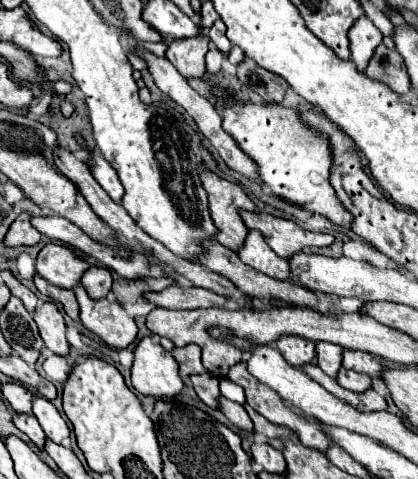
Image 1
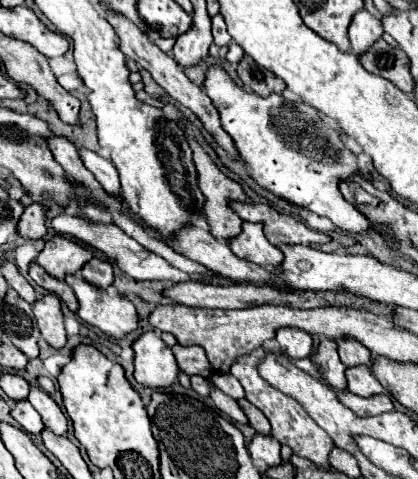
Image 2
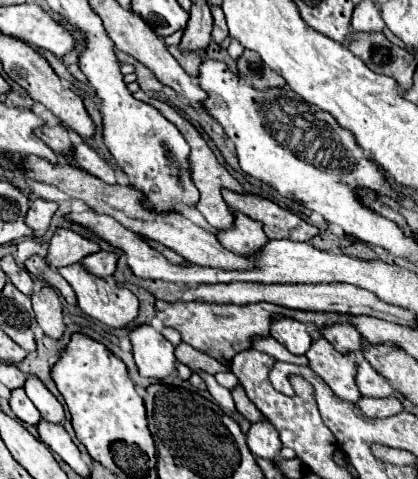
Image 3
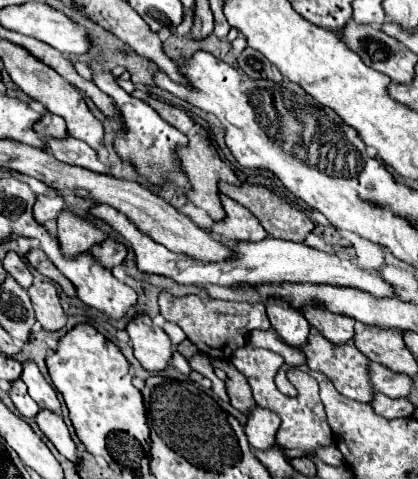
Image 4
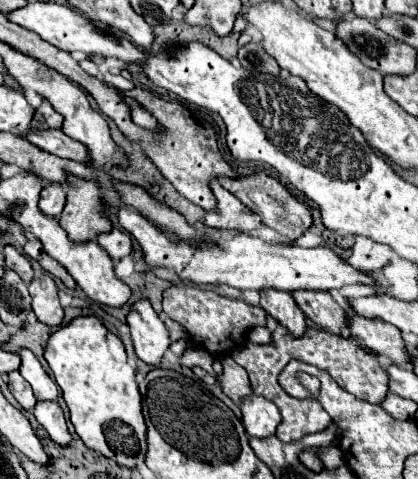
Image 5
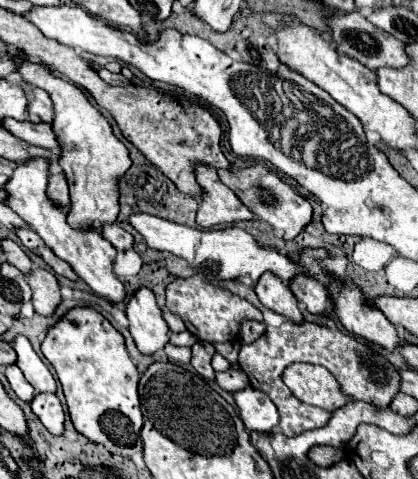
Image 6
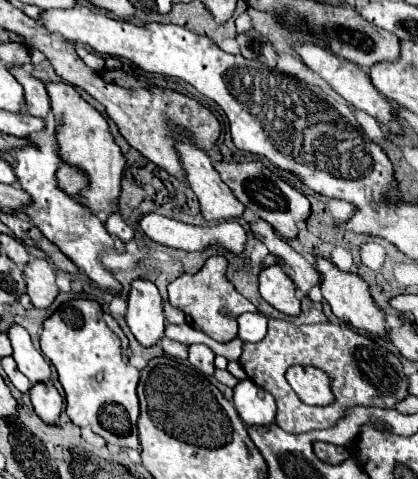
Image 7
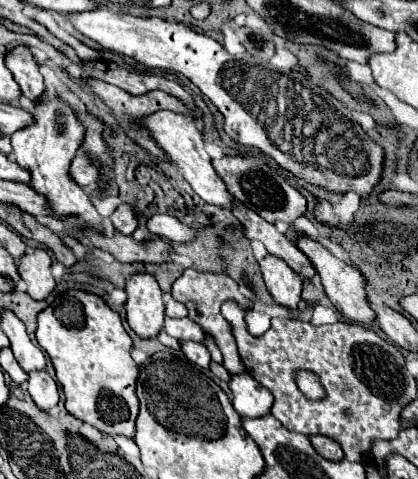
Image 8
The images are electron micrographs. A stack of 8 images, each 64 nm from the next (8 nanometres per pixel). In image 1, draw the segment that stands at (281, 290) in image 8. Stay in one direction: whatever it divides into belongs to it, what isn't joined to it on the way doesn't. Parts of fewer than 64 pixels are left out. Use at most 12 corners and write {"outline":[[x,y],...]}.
{"outline":[[298,336],[276,340],[294,368],[314,360],[314,342]]}

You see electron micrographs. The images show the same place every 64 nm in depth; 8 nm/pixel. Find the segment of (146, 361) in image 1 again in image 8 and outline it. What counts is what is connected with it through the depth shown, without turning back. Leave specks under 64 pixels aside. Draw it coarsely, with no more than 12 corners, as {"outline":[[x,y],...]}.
{"outline":[[152,274],[126,282],[126,320],[144,340],[164,322],[162,290]]}

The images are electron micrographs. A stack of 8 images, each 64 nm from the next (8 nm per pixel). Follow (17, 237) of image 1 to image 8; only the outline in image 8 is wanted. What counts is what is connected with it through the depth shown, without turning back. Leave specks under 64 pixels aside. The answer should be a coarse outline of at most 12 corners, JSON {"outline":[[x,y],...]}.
{"outline":[[82,152],[68,174],[86,194],[96,190],[96,164]]}

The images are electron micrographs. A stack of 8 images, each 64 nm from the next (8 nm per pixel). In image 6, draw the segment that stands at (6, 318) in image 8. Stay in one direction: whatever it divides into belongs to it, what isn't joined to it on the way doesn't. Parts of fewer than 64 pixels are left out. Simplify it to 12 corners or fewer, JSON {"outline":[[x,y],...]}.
{"outline":[[24,336],[14,340],[16,366],[38,394],[54,394],[56,380]]}

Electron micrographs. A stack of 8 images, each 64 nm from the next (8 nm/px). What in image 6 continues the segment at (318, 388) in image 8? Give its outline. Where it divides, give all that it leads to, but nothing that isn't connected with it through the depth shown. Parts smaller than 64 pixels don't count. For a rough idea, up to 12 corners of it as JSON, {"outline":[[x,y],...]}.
{"outline":[[294,362],[282,380],[298,400],[334,412],[352,396],[324,366]]}

